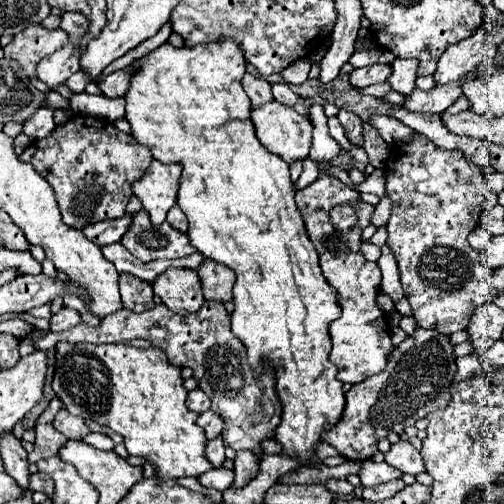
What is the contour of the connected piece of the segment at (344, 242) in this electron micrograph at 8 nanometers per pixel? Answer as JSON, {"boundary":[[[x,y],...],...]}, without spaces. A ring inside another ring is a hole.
{"boundary":[[[320,175],[312,185],[296,191],[296,205],[302,213],[308,237],[318,251],[324,279],[332,289],[336,289],[338,305],[342,309],[340,319],[330,323],[330,337],[332,337],[330,361],[338,367],[338,379],[342,383],[352,385],[360,383],[370,375],[380,373],[386,367],[388,355],[394,349],[390,341],[388,315],[376,307],[376,295],[380,291],[380,269],[376,263],[364,261],[360,257],[362,229],[370,223],[374,207],[364,203],[357,191],[328,175]],[[338,205],[350,205],[356,209],[358,221],[346,233],[336,231],[336,227],[330,221],[330,211]]]}

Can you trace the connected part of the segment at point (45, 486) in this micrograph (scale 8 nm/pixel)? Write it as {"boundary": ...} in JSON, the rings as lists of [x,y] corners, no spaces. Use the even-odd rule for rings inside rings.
{"boundary":[[[38,471],[38,473],[34,473],[34,475],[30,477],[30,489],[32,489],[32,491],[42,491],[42,493],[48,495],[48,499],[50,499],[52,493],[54,493],[54,481],[52,481],[50,475]]]}

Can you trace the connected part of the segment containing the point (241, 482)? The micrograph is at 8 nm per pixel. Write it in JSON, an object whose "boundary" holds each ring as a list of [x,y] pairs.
{"boundary":[[[248,451],[236,453],[234,483],[230,487],[238,489],[238,487],[244,487],[246,483],[250,483],[258,473],[258,465],[260,465],[260,461],[258,461],[258,457],[254,457],[254,453],[248,453]]]}

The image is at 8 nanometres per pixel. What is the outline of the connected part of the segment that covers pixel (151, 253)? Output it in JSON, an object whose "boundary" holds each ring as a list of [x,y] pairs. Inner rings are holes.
{"boundary":[[[138,211],[132,215],[132,223],[120,243],[142,263],[154,261],[154,259],[178,259],[194,253],[196,249],[190,245],[186,233],[176,233],[168,223],[154,227],[148,221],[148,213]],[[166,249],[166,255],[164,255]]]}

